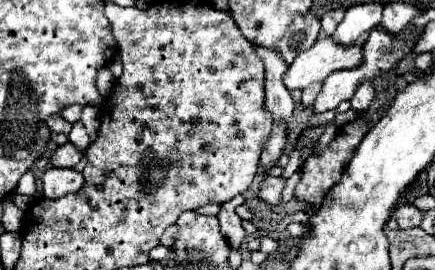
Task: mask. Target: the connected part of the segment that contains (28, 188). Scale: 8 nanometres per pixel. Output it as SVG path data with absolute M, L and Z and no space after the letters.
M26 172L20 178L20 182L16 186L16 194L28 194L28 196L34 196L36 198L36 178L34 178L32 172Z

